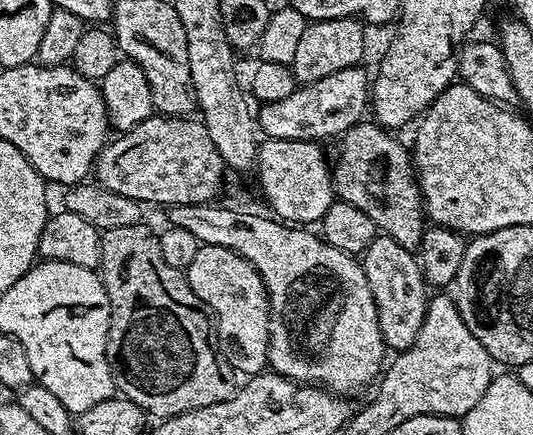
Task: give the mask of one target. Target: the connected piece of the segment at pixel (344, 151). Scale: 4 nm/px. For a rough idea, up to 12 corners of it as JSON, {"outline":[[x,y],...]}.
{"outline":[[362,119],[339,138],[336,196],[417,251],[427,214],[410,150]]}

